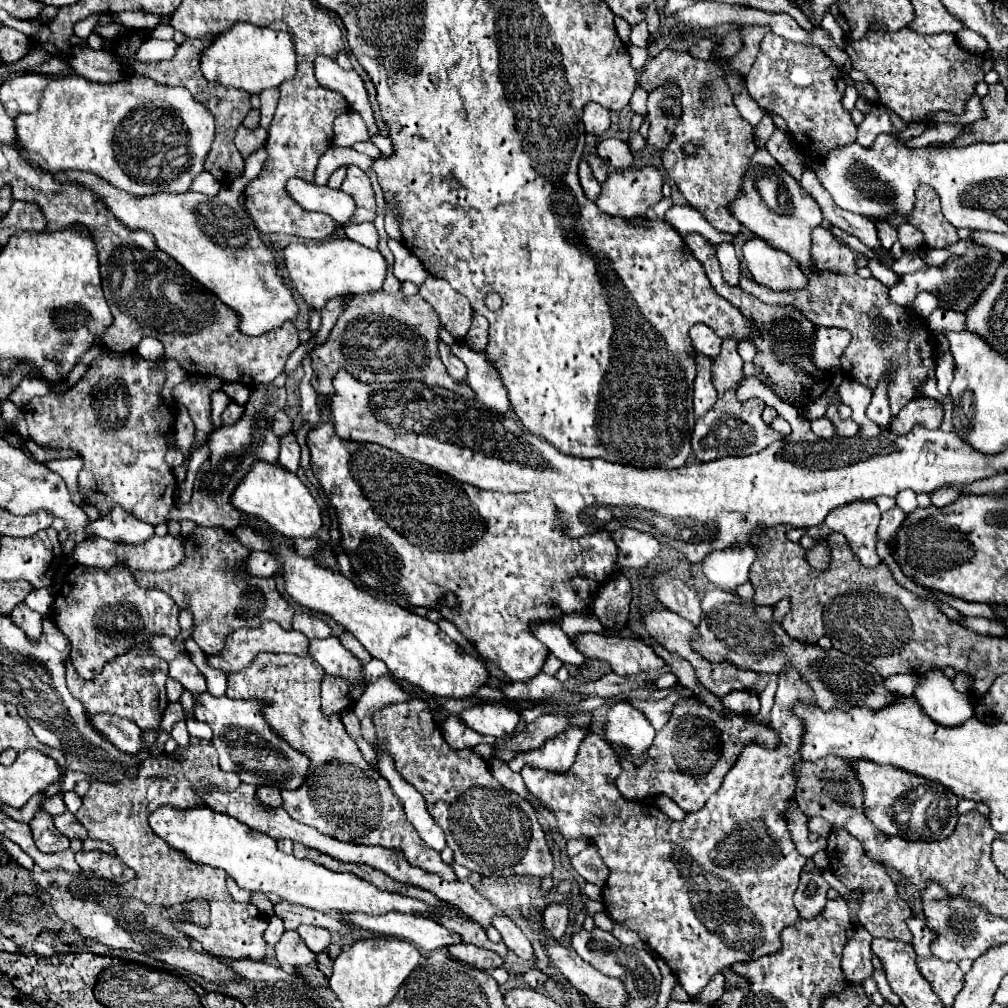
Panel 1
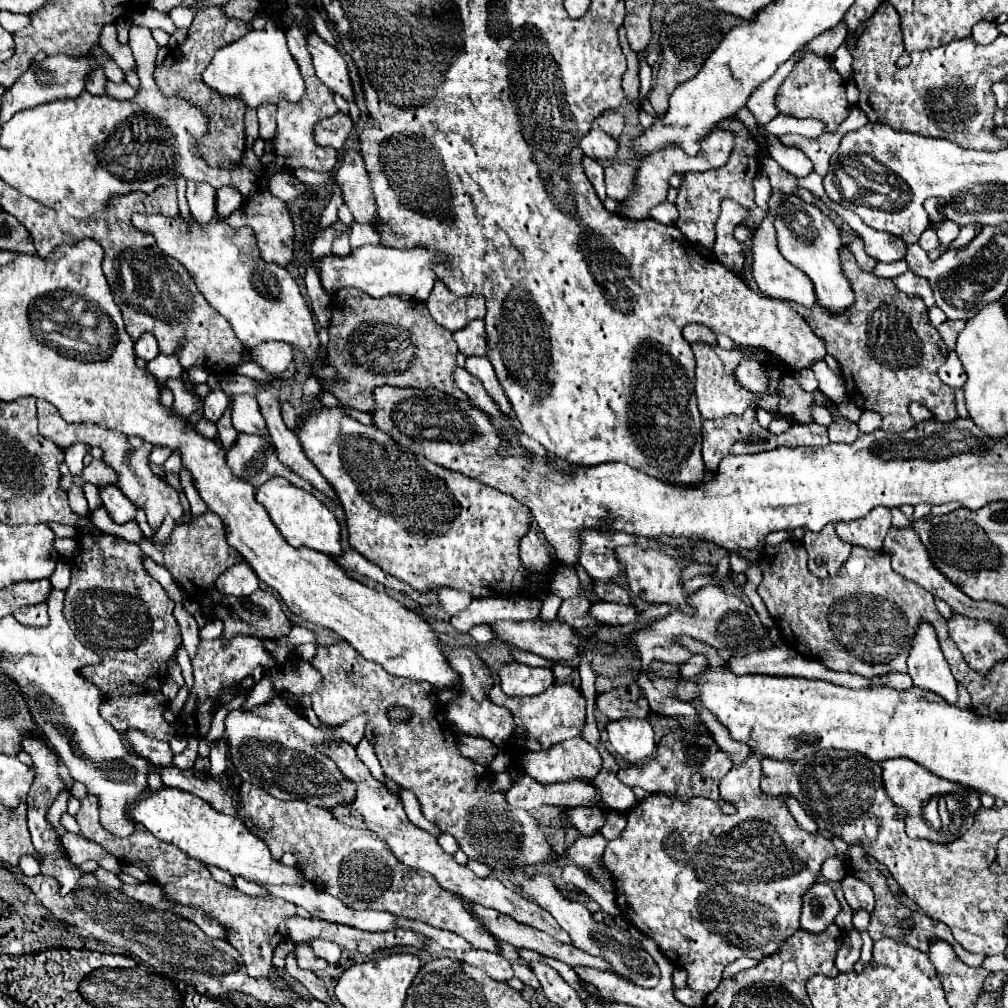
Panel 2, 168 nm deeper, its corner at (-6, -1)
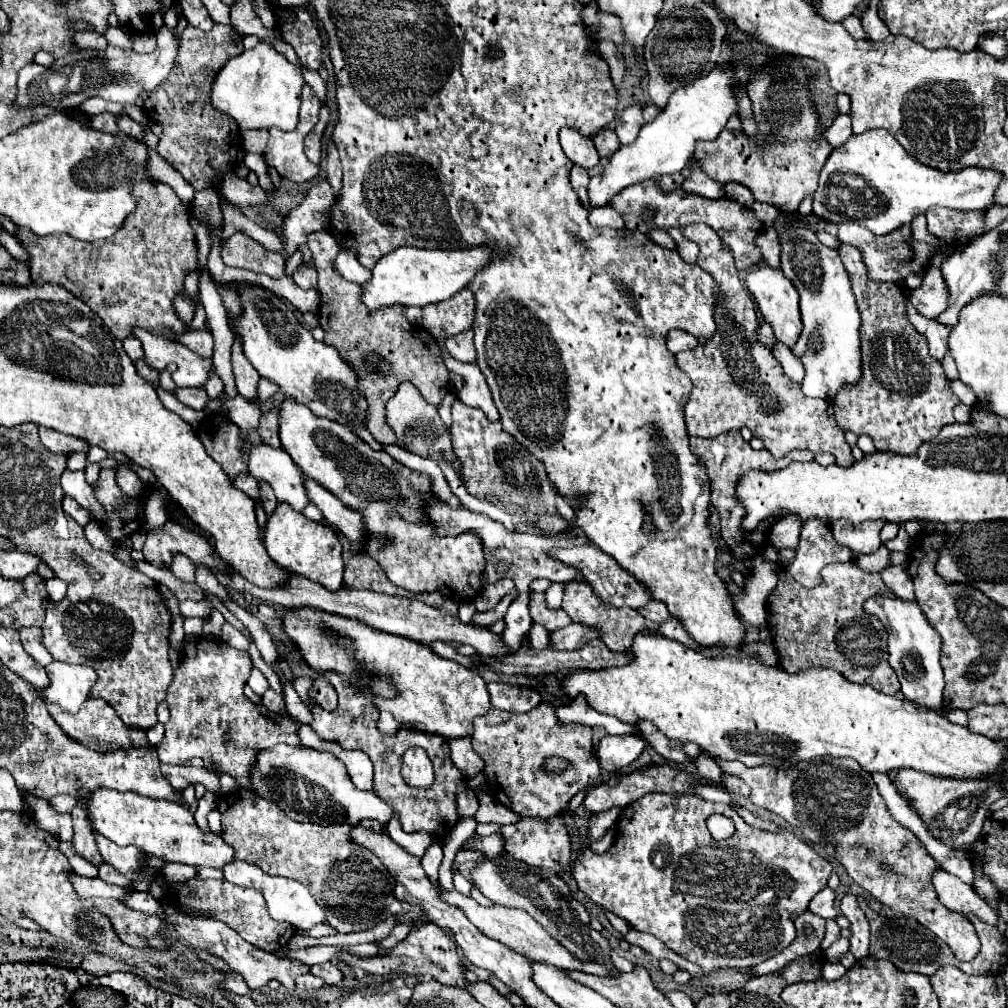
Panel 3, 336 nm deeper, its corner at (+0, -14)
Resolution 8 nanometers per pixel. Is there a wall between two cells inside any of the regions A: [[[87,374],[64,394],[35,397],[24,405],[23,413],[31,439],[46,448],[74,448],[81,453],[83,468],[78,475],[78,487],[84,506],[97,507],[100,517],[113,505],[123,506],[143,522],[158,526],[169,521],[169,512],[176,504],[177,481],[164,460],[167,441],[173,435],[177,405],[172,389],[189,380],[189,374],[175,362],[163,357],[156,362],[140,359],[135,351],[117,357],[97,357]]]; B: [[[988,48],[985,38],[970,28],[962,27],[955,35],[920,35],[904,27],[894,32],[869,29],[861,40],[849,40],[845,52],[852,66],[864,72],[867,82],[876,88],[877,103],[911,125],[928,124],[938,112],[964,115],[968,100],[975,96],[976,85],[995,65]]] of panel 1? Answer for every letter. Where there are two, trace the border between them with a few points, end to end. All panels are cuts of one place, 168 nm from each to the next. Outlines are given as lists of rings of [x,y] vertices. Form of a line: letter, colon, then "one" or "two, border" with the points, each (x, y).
A: one
B: two, border (955, 34), (956, 40), (967, 50), (972, 52), (987, 51)

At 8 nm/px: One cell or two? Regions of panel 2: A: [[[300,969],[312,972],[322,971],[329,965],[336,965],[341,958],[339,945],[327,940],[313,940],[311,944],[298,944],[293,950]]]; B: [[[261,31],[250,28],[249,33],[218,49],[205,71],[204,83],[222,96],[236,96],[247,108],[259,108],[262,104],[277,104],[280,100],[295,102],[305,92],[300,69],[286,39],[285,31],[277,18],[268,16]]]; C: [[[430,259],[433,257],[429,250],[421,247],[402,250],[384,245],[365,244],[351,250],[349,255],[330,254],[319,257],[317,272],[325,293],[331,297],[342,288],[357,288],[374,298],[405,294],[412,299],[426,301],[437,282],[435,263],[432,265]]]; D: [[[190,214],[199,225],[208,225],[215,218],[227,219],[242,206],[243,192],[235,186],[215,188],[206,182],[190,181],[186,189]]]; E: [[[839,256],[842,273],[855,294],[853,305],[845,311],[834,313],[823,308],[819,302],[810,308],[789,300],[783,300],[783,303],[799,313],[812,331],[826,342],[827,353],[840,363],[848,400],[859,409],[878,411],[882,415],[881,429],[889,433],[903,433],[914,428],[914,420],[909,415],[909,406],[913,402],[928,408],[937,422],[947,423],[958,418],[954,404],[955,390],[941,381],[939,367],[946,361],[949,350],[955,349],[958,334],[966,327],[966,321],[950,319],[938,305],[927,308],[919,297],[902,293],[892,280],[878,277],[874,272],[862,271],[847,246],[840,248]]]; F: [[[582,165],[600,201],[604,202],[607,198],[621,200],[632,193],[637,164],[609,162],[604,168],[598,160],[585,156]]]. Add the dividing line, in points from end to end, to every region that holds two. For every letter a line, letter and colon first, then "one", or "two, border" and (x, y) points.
A: two, border (311, 944), (311, 949), (329, 964)
B: one
C: one
D: two, border (217, 188), (214, 194), (214, 209), (217, 217)
E: two, border (928, 308), (929, 322), (937, 330), (937, 333), (949, 349)
F: two, border (603, 167), (604, 189), (607, 197)

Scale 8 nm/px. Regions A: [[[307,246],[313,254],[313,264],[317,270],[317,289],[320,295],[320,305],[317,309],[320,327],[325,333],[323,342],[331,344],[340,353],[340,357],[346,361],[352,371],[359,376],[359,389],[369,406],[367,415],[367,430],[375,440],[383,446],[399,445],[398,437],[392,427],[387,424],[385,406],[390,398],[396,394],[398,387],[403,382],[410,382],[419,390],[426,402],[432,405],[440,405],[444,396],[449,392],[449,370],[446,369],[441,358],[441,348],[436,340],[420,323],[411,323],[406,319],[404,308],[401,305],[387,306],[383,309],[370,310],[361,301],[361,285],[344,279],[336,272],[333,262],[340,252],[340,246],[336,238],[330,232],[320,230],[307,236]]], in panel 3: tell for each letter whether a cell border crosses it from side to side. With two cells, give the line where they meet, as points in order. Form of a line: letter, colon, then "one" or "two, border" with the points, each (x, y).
A: one

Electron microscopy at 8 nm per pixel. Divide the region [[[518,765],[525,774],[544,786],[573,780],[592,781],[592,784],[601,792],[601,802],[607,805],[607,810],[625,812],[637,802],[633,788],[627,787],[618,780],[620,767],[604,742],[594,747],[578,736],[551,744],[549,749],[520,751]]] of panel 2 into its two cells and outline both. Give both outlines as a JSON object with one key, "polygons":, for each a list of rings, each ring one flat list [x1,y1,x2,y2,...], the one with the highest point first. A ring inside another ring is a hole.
{"polygons":[[[578,736,564,742,551,744,549,749,520,751,518,765,536,782,547,786,573,780,593,781,602,769,602,757,596,747]],[[600,743,596,748,602,757,602,769,592,784,601,792,601,802,607,805,607,810,628,811,637,802,633,788,618,780,620,767,607,750,606,743]]]}

